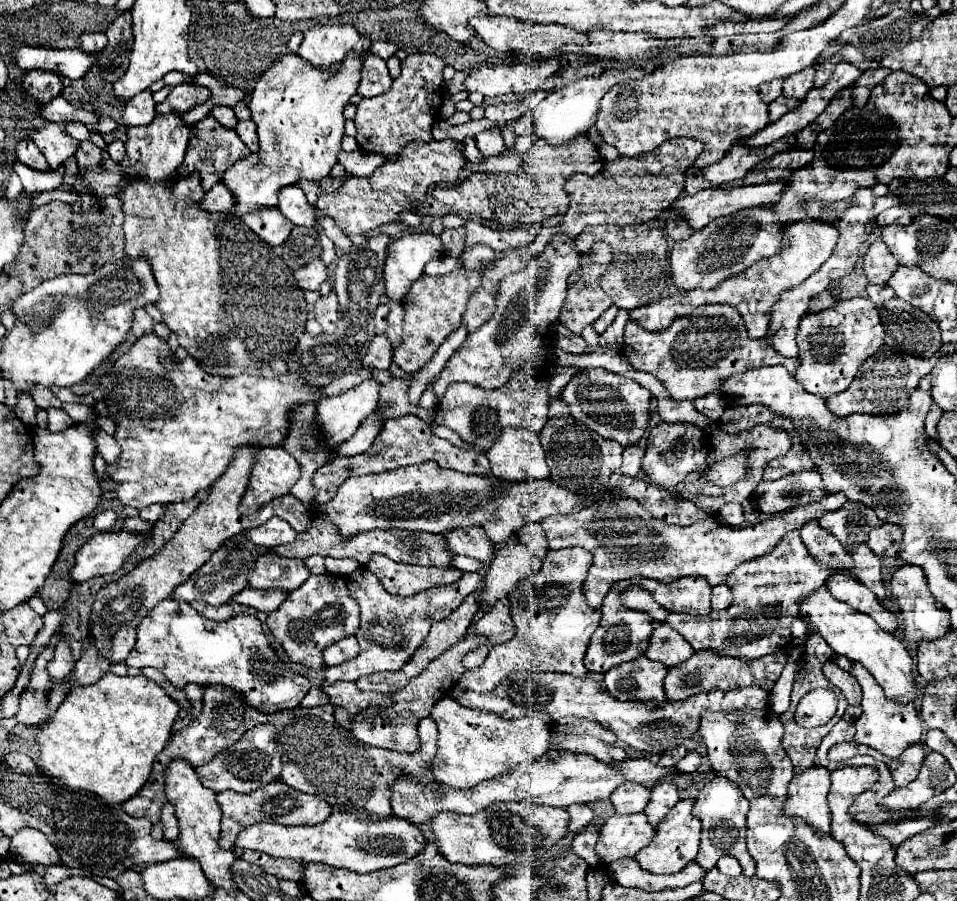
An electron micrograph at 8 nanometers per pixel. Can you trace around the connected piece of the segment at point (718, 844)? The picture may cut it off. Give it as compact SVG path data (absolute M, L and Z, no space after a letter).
M717 776L717 778L713 778L711 782L707 782L699 790L699 798L695 800L695 806L693 806L693 816L701 820L703 832L701 832L701 844L699 844L699 854L697 854L695 862L703 870L715 868L715 864L717 864L717 860L721 856L731 854L731 856L735 856L741 862L745 878L751 878L755 874L755 862L749 856L747 846L745 846L745 832L747 832L745 816L747 816L747 810L749 810L747 798L727 778Z

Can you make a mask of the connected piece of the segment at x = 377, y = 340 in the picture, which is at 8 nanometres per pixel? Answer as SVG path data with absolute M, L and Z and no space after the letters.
M379 334L371 340L369 350L363 358L363 364L377 368L377 370L387 370L391 366L391 352L393 352L393 346L389 338L385 334Z

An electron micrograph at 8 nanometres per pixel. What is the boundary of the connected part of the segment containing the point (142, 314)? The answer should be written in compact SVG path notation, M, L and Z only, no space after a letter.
M141 308L141 310L135 310L133 312L133 326L131 326L131 332L135 338L143 338L147 334L153 332L153 326L155 326L155 320Z

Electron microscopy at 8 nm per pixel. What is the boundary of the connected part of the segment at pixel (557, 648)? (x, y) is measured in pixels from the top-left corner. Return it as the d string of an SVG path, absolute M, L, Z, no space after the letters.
M571 548L561 552L549 552L543 560L541 572L525 578L509 594L511 616L515 620L517 632L515 638L491 648L483 666L475 670L467 670L459 686L475 692L491 692L501 680L519 670L527 672L565 672L577 678L587 674L583 664L583 656L593 632L599 626L599 612L593 610L583 596L583 584L587 578L587 570L593 564L593 556L583 548Z

